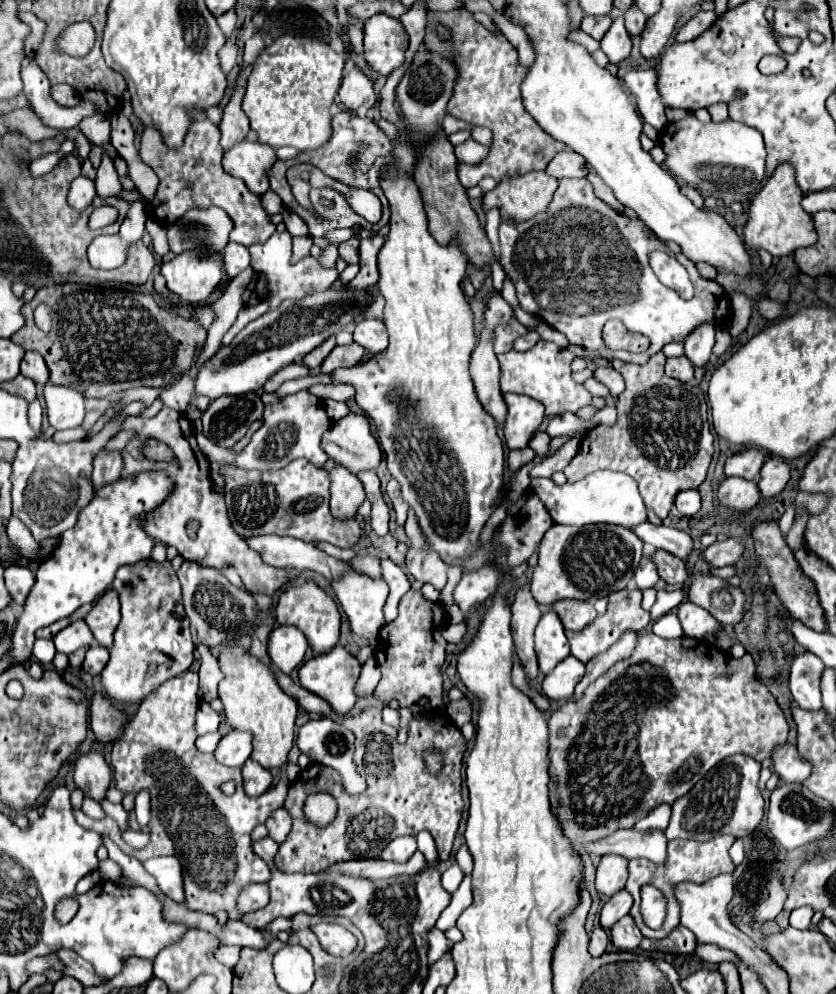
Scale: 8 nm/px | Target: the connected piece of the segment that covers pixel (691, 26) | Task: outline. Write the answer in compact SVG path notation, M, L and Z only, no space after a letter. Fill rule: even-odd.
M696 12L676 34L676 42L690 42L698 38L706 28L710 28L716 20L714 12Z

